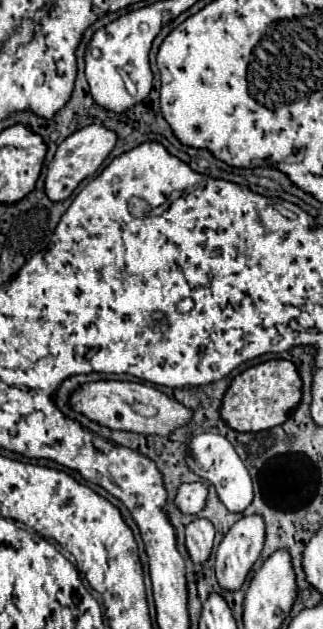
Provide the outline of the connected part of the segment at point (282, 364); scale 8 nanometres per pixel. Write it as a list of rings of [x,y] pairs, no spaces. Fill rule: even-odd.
[[[271,359],[259,363],[235,377],[223,397],[221,415],[231,429],[241,433],[271,429],[275,425],[285,423],[285,419],[289,419],[289,415],[293,413],[293,407],[301,403],[301,387],[303,383],[295,363],[287,359]]]

